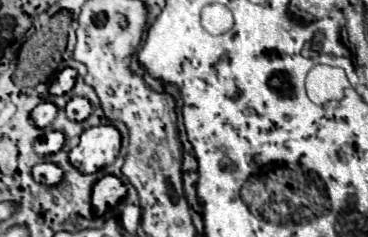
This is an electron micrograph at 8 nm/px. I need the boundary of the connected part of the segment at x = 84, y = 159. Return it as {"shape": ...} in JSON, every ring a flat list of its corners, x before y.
{"shape":[[112,125,90,127,80,135,80,145,70,151,70,163,80,173,96,173,116,159,120,139,120,131]]}

